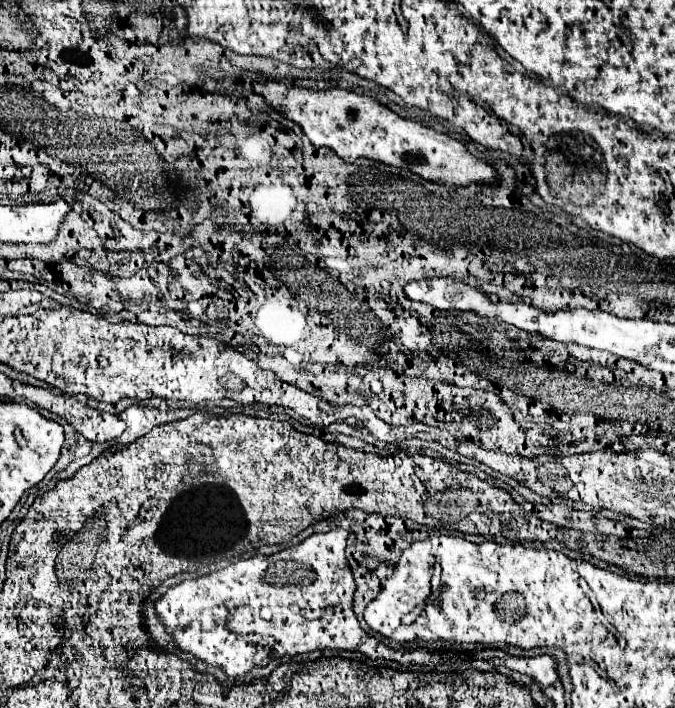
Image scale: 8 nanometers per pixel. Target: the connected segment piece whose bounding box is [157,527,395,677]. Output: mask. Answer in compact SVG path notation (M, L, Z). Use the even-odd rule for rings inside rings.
M331 529L327 533L313 533L309 535L305 541L297 543L297 545L291 545L291 547L285 547L283 551L275 553L275 555L255 555L251 559L241 559L221 571L215 571L215 573L209 573L205 577L199 577L199 579L191 579L191 581L183 581L175 587L171 587L159 601L157 601L157 611L159 611L159 617L161 621L165 623L165 627L169 629L169 633L173 635L175 643L179 649L191 653L193 657L199 657L211 665L221 665L223 671L229 675L229 677L237 677L237 675L245 675L247 671L251 671L253 667L263 667L267 665L271 659L277 659L281 657L285 651L287 655L299 655L299 653L307 653L307 651L313 651L313 649L359 649L365 657L369 659L393 659L395 657L395 649L391 649L389 645L385 645L381 639L365 633L353 613L353 593L355 593L355 579L353 579L353 573L351 573L351 565L347 561L347 555L345 555L345 545L347 545L347 537L349 537L349 531L347 529Z

